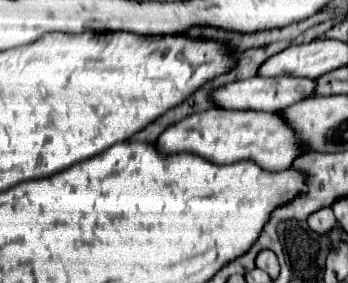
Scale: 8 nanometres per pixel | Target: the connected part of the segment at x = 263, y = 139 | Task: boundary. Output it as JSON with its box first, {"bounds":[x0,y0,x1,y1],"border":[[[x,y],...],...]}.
{"bounds":[157,108,301,172],"border":[[[209,108],[199,114],[191,114],[177,124],[171,124],[159,138],[157,150],[171,156],[175,152],[197,154],[213,164],[233,164],[241,160],[251,160],[267,172],[281,172],[291,166],[291,162],[301,154],[297,140],[293,138],[289,126],[275,112],[255,112],[255,110],[223,110]]]}

